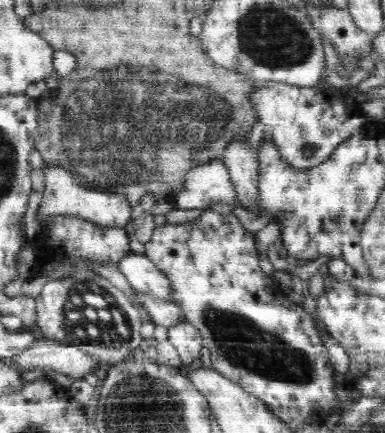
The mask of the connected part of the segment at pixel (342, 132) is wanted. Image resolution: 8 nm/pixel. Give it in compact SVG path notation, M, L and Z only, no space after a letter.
M325 76L320 79L320 83L316 83L312 87L276 83L276 85L256 87L250 93L250 102L254 104L258 121L261 121L272 133L273 142L278 148L282 161L293 167L294 170L308 170L324 163L334 153L334 149L360 130L360 127L363 127L363 123L367 120L366 115L358 106L349 105L345 102L348 92L331 87L324 82L324 78Z

